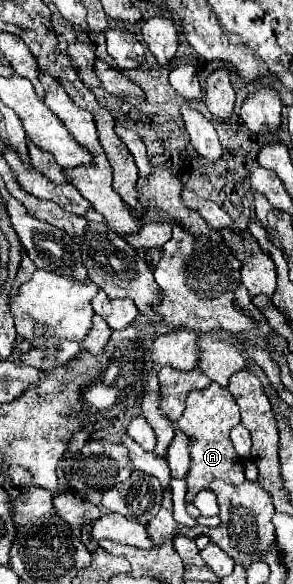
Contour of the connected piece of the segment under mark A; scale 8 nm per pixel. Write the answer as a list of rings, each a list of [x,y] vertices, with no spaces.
[[[211,383],[203,391],[191,391],[187,395],[187,407],[183,411],[183,417],[177,421],[177,427],[189,437],[189,475],[185,477],[189,485],[189,497],[193,497],[197,491],[205,489],[213,479],[223,479],[225,483],[243,483],[243,463],[239,455],[233,449],[233,443],[229,439],[231,427],[239,425],[239,407],[231,393],[217,383]]]

